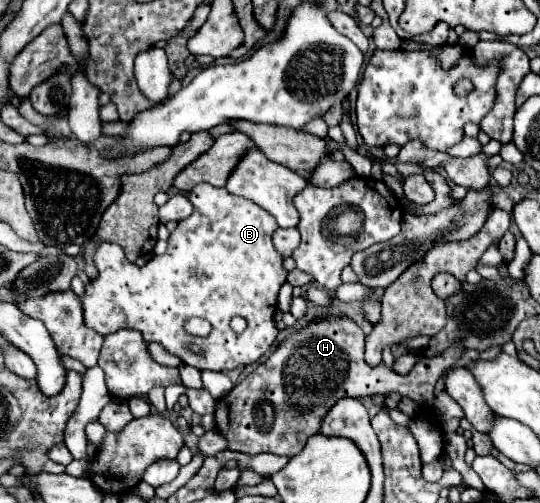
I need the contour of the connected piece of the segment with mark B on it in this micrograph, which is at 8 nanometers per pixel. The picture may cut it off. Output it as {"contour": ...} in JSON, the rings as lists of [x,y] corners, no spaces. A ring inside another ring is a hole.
{"contour":[[[198,184],[198,186],[194,186],[194,188],[190,190],[188,200],[194,204],[192,216],[188,216],[188,218],[184,218],[182,222],[178,222],[178,228],[176,228],[176,230],[170,234],[170,238],[168,238],[168,250],[166,250],[162,256],[152,256],[152,260],[150,260],[146,266],[138,268],[136,264],[128,262],[126,256],[124,256],[124,252],[122,252],[122,248],[120,248],[118,244],[108,244],[108,242],[106,242],[106,244],[100,244],[100,246],[98,246],[98,252],[96,252],[94,258],[96,258],[96,268],[98,268],[100,274],[98,274],[96,280],[92,280],[92,282],[86,286],[86,294],[82,296],[82,308],[84,308],[86,326],[94,328],[94,330],[96,330],[98,334],[102,334],[102,336],[106,336],[106,334],[110,334],[110,332],[116,332],[116,330],[120,330],[120,328],[140,330],[146,342],[160,342],[168,352],[180,356],[184,364],[194,366],[194,368],[198,368],[198,370],[214,370],[214,372],[220,372],[220,370],[232,370],[232,368],[238,368],[238,366],[254,364],[254,362],[258,362],[258,360],[268,352],[268,348],[272,346],[272,342],[276,340],[276,334],[278,334],[272,316],[276,314],[278,290],[280,290],[280,286],[286,282],[286,274],[288,274],[288,272],[282,268],[282,256],[280,256],[280,254],[276,252],[276,248],[272,246],[272,232],[278,228],[278,224],[276,224],[274,216],[272,216],[270,212],[264,212],[264,208],[260,208],[256,202],[250,202],[250,200],[240,198],[240,196],[232,196],[226,188],[214,188],[214,186],[210,186],[210,184]],[[192,316],[206,318],[206,320],[212,324],[212,332],[210,332],[206,338],[196,338],[196,336],[190,336],[190,334],[184,332],[182,324],[184,324],[186,318],[192,318]],[[234,316],[242,316],[242,318],[248,322],[248,326],[246,326],[246,330],[244,330],[242,334],[234,334],[232,328],[230,328],[230,320],[232,320]],[[190,344],[202,346],[206,354],[204,354],[204,356],[194,354],[192,350],[188,350]]]}

